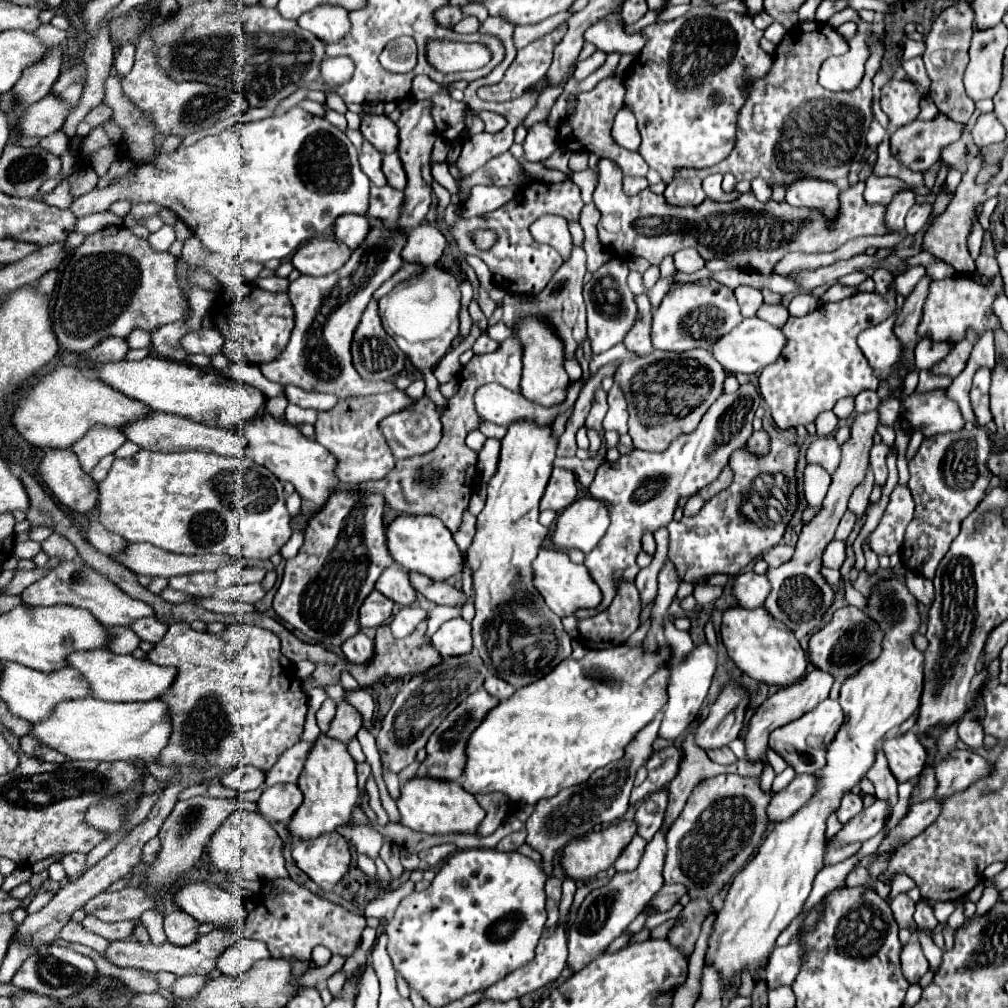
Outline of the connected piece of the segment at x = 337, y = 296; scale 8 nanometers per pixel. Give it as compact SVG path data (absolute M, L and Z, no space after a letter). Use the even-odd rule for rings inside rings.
M372 220L372 230L368 238L356 248L350 260L328 276L300 276L290 282L288 294L294 306L294 330L290 342L278 356L278 360L260 366L262 374L278 384L294 384L306 392L328 392L340 398L382 394L396 386L392 382L368 382L358 376L352 366L350 342L354 328L360 322L364 308L368 306L374 290L386 282L402 266L402 246L406 236L396 228L386 228L382 222Z

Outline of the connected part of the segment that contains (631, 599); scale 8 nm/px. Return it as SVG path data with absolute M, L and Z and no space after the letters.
M620 582L618 594L612 600L612 604L588 618L580 620L578 632L580 642L590 648L614 648L618 644L624 644L628 636L638 628L640 624L640 600L638 600L638 588L632 582Z

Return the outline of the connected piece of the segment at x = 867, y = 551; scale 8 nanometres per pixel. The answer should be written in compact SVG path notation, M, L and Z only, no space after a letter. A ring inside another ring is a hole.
M867 538L862 543L862 549L866 559L865 570L869 574L873 574L874 570L878 568L878 556L876 556L876 554L874 554L874 552L869 548Z

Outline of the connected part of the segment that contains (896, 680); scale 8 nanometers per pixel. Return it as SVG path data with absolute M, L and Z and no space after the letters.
M890 576L888 580L880 580L870 590L870 596L866 602L866 614L878 624L880 630L884 630L882 652L876 660L862 666L854 676L846 678L842 684L840 706L844 710L846 720L844 720L842 728L838 730L836 738L832 740L832 744L828 746L828 754L826 754L828 764L816 772L818 790L816 790L814 798L802 810L798 810L792 818L782 820L774 826L774 830L764 838L762 846L758 848L758 854L734 876L732 886L726 894L724 906L716 912L716 920L712 924L712 934L708 938L708 950L706 950L704 962L714 966L714 970L720 976L720 984L726 990L732 990L738 986L738 976L744 970L750 972L752 978L758 978L764 972L768 958L774 950L776 938L802 912L806 898L812 890L814 876L822 868L822 858L824 858L824 850L826 850L826 836L824 836L826 818L838 808L844 792L848 792L854 784L858 784L858 780L874 764L876 744L880 744L880 740L886 736L886 732L894 730L904 720L908 720L920 704L922 684L924 684L924 654L914 646L914 640L912 640L920 628L920 612L918 612L918 600L910 594L902 576Z

